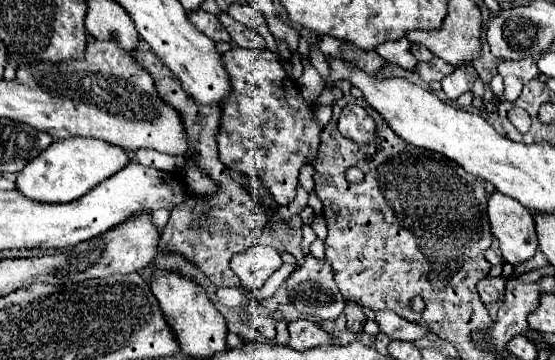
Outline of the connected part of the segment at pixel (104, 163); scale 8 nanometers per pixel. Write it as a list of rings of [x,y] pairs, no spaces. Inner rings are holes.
[[[76,137],[54,141],[50,149],[40,153],[34,161],[30,161],[16,177],[18,191],[28,199],[44,201],[44,203],[68,203],[84,193],[88,193],[100,181],[112,177],[122,167],[130,163],[130,155],[126,149],[118,145],[108,145],[108,141],[96,141],[94,137]]]

